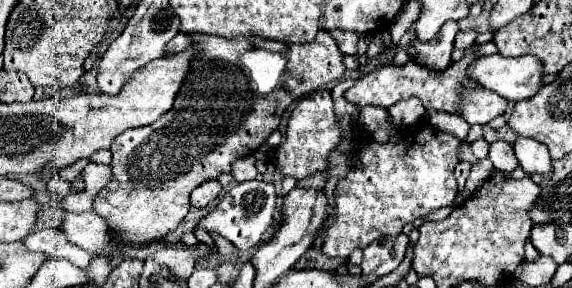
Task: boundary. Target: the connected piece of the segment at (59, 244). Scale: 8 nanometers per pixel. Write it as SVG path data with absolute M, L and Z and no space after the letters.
M43 228L39 232L31 232L23 238L23 244L29 252L43 252L45 258L65 258L79 268L87 268L93 254L81 250L67 242L67 236L59 228Z

